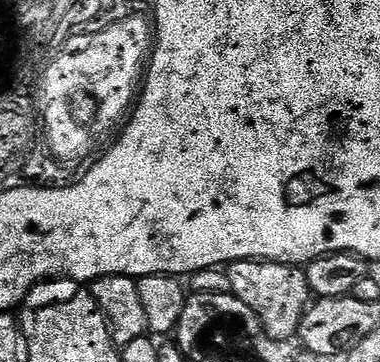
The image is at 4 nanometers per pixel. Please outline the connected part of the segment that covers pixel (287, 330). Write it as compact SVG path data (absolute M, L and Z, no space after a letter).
M239 259L225 267L231 286L230 294L239 300L247 311L257 313L263 335L274 341L294 340L313 296L302 266L290 263L269 263L262 259Z

